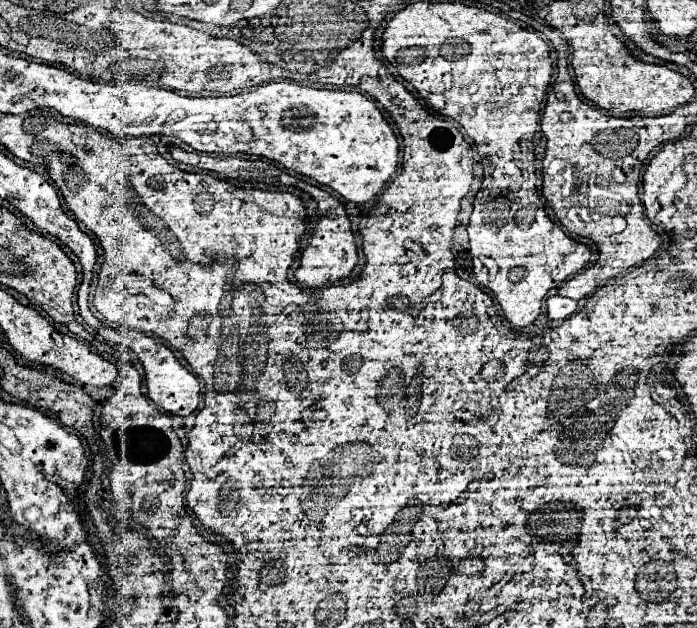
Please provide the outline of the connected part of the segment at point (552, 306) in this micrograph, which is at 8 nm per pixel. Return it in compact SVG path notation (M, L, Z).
M557 294L547 298L547 316L551 320L565 320L567 316L575 314L575 308L577 308L577 302L571 298L563 298Z

